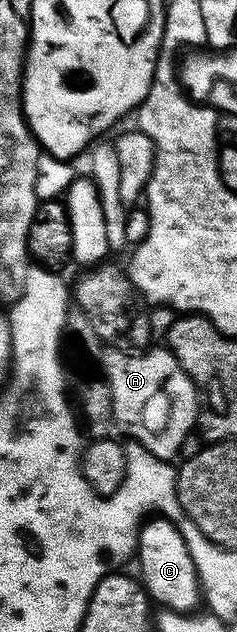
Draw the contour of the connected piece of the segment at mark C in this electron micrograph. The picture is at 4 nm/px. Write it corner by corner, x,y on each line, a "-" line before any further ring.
162,516
145,521
139,528
136,561
140,566
141,583
147,595
161,607
183,614
191,613
200,602
200,579
194,557
189,552
177,525

